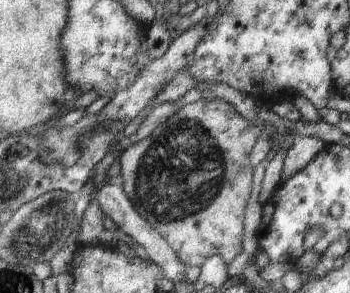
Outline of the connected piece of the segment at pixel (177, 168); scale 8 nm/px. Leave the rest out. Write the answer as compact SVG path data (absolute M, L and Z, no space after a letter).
M215 98L212 101L205 101L203 99L196 100L192 103L183 105L177 112L168 117L164 122L154 127L150 135L146 138L133 143L126 147L126 149L120 150L119 152L119 165L120 175L122 178L122 189L132 205L132 209L138 212L138 215L142 216L142 219L155 229L164 241L166 245L170 247L172 253L176 255L178 261L186 267L200 267L202 263L206 261L212 255L218 255L224 265L230 265L238 253L242 253L242 231L244 223L244 213L246 205L250 197L251 183L252 183L252 172L254 168L248 161L248 154L250 153L252 145L258 137L258 131L254 125L250 125L244 117L236 113L236 109L232 107L226 101Z

